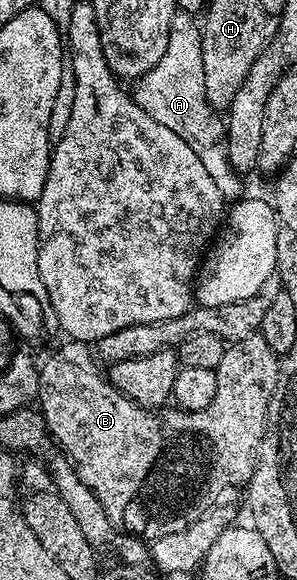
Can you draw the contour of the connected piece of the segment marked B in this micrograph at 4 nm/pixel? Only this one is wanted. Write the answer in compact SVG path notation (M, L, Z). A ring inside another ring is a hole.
M261 332L226 348L223 363L216 369L215 399L203 411L190 413L176 407L144 409L113 386L102 362L86 342L69 339L64 343L40 366L39 411L50 438L65 448L64 456L72 461L85 486L99 499L109 520L120 528L122 525L126 534L151 543L163 535L184 533L191 523L214 508L213 500L224 489L232 485L248 486L257 469L269 404L281 374L279 355L271 351Z

